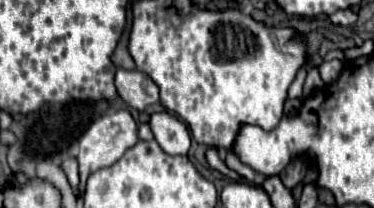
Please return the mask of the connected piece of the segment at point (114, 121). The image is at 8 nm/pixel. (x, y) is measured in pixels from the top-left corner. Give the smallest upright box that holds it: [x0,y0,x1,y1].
[78,110,138,190]

